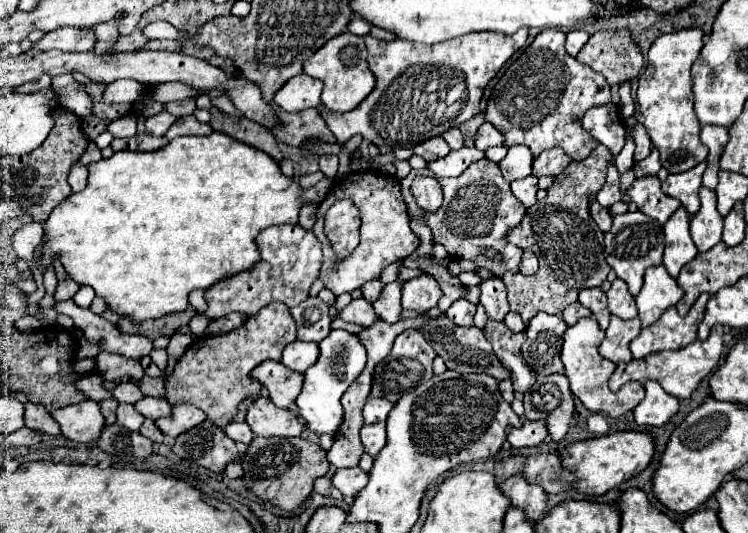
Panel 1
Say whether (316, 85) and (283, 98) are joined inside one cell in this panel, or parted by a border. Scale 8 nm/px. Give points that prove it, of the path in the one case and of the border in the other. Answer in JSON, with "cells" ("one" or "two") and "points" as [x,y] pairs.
{"cells":"one","points":[[305,94]]}

